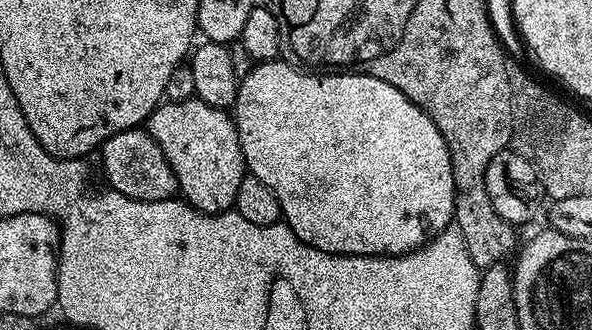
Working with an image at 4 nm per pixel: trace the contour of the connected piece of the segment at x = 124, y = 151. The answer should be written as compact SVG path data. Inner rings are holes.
M145 128L120 131L106 138L100 146L101 153L105 184L120 195L128 195L128 199L137 201L169 201L178 193L178 180L168 159L164 159L160 147Z

